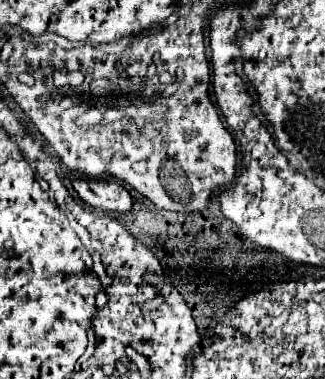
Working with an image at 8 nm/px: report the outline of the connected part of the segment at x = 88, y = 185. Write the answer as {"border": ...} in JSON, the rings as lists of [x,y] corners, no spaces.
{"border":[[[73,180],[71,182],[83,202],[93,208],[113,210],[113,212],[129,212],[133,202],[129,192],[119,182],[97,182],[97,180]]]}

